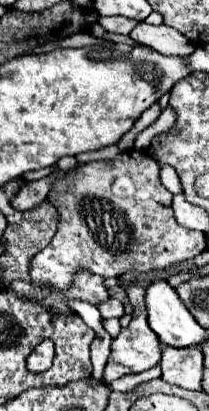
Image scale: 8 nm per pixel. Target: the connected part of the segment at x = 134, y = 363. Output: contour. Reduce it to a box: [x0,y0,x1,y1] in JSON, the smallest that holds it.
[104,282,162,382]

